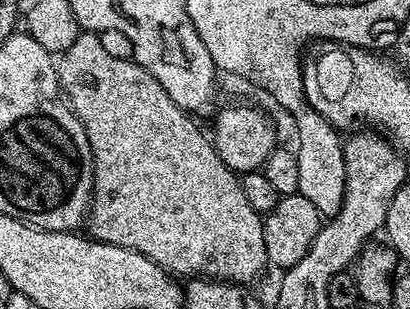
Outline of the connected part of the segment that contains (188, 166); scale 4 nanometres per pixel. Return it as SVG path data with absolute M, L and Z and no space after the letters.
M80 31L77 42L57 60L62 95L85 126L95 159L91 206L85 221L90 239L133 250L179 278L200 276L250 285L269 261L263 216L245 199L242 179L221 162L208 133L206 136L194 124L196 121L165 94L161 82L134 59L114 56L103 40L102 35Z

